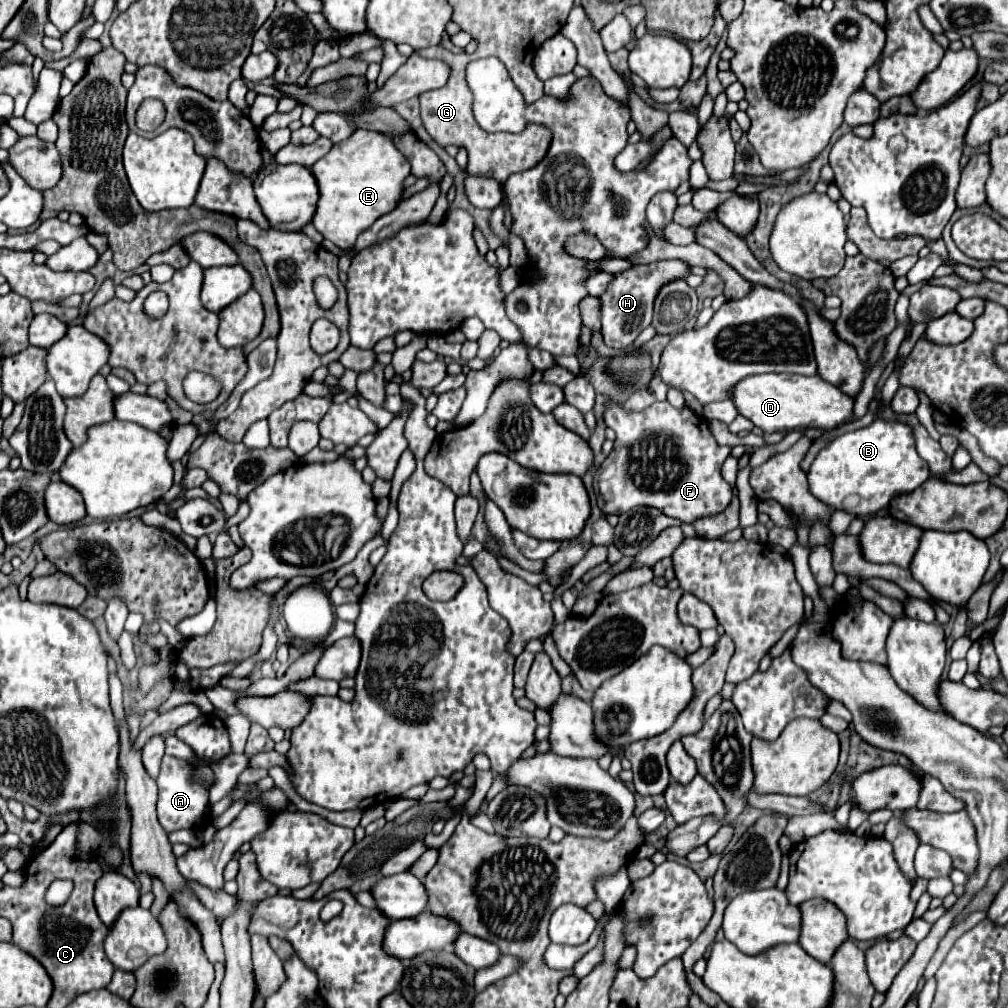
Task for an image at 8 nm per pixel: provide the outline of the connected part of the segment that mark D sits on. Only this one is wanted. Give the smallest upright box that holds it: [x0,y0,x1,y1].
[732,374,854,432]

